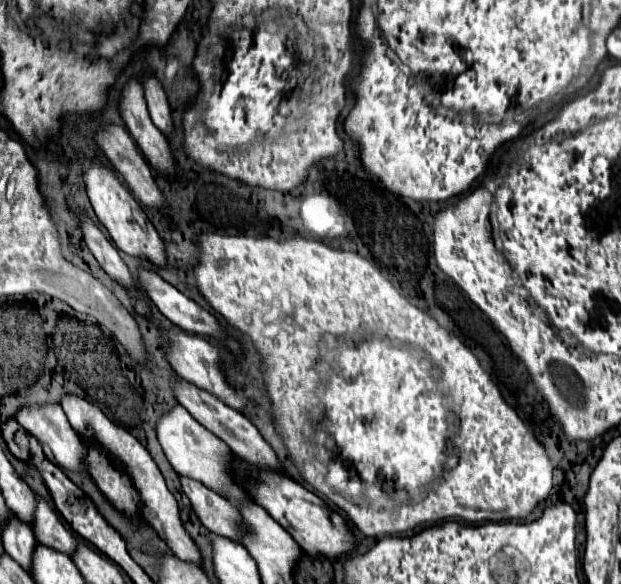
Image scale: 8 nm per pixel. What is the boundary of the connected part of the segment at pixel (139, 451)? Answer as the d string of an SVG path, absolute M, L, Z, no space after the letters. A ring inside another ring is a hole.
M61 395L61 407L67 415L67 419L71 421L71 427L85 439L89 439L91 443L99 443L103 445L103 449L115 457L119 457L125 465L127 465L127 471L131 475L131 479L135 481L135 487L139 489L139 495L141 495L141 515L145 517L145 521L157 531L157 535L171 547L171 551L175 553L175 557L179 557L181 561L187 561L187 563L195 563L197 567L203 565L203 559L201 559L201 551L197 549L195 541L191 539L191 535L185 531L183 523L181 523L181 517L179 517L179 505L177 505L177 499L173 497L173 493L167 489L165 485L165 479L161 475L161 471L157 469L155 461L151 459L149 451L123 427L115 425L97 405L89 403L87 399L79 397L79 395Z

